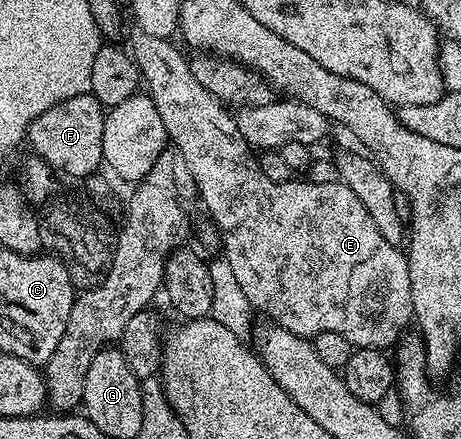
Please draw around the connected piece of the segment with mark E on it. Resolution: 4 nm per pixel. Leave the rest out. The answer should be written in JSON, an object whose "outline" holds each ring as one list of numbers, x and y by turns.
{"outline":[[137,27,131,30,128,52,138,67,145,92,152,103,156,103,169,144,184,155,197,196,200,201,202,197,218,228,216,233,220,238,221,252,232,265,233,274,248,303,273,324,292,331,298,337,313,339,324,331,336,331,336,335,344,335,348,343,360,349,386,351,389,345,397,346,407,332,406,324,411,324,414,315,406,253,380,235,364,203,360,203,350,188,338,179,291,179,272,183,272,179,260,171,251,145,244,135,240,135,237,116,211,93,204,91,204,87,200,87,193,78,187,54,182,54,173,45,173,40,148,35,148,31]]}

